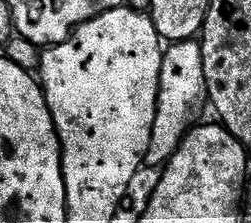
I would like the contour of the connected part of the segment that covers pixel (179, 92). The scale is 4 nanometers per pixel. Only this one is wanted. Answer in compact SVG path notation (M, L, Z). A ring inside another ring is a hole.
M201 41L176 42L165 47L160 68L160 88L158 89L158 111L152 128L152 140L148 144L144 162L147 167L165 167L176 152L176 148L191 129L190 117L198 106L198 101L206 98L204 80L204 52Z

